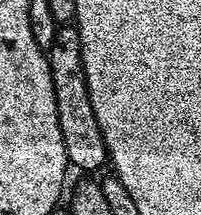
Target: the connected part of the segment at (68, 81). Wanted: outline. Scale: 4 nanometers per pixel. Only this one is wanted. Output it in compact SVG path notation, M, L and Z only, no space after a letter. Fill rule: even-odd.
M65 23L55 31L55 39L47 50L51 67L51 83L55 87L55 107L59 115L59 131L63 135L65 154L70 166L77 169L97 169L106 164L109 152L103 139L103 131L99 127L99 119L95 119L95 111L91 111L91 95L87 91L87 79L83 71L83 51L79 31L72 24Z

